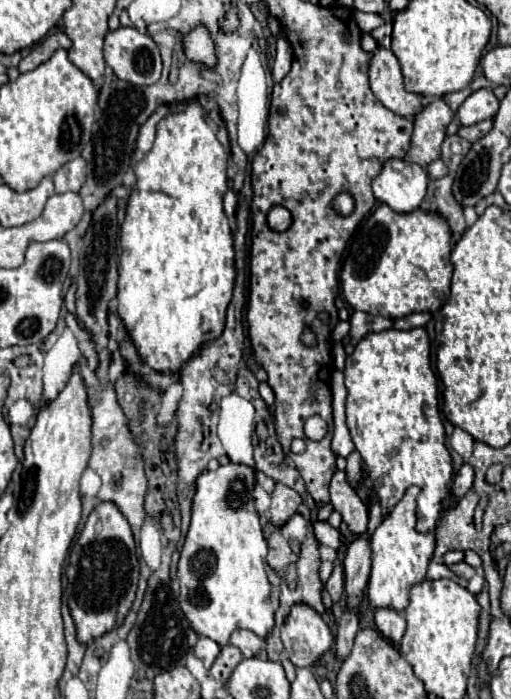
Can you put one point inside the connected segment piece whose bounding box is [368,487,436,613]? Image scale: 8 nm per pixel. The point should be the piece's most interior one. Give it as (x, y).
(400, 555)

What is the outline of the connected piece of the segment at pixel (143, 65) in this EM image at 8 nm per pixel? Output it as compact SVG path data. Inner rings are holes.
M118 27L116 31L108 31L104 39L104 61L114 69L118 79L124 79L132 85L152 85L160 79L162 71L158 45L150 35L144 35L134 27Z

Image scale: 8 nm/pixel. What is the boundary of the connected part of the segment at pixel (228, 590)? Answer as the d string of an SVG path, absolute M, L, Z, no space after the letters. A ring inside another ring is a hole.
M234 463L202 473L196 481L192 523L180 551L180 607L190 627L220 647L230 643L228 639L236 629L248 629L266 639L278 609L278 603L272 603L270 581L264 571L268 543L254 507L254 481L254 469Z

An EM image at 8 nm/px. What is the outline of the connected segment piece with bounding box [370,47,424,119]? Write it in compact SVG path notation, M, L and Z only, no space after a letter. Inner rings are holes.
M378 47L374 51L374 57L370 61L370 87L386 109L406 119L414 119L424 107L420 95L408 93L404 89L398 59L390 49Z

